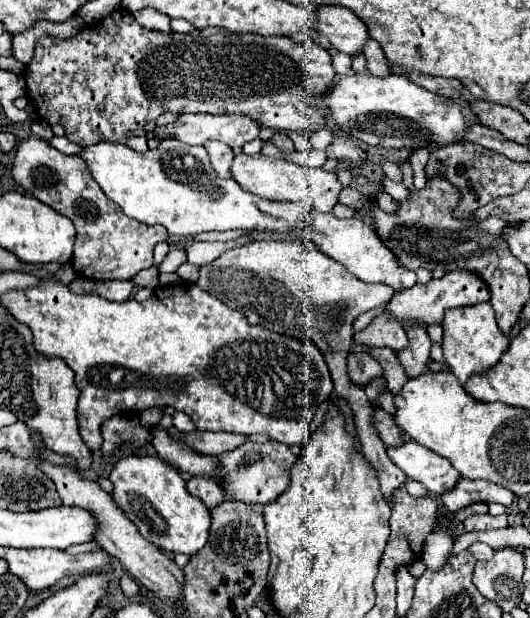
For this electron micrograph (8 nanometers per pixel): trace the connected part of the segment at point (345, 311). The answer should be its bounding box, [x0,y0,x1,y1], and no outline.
[196,240,406,506]

